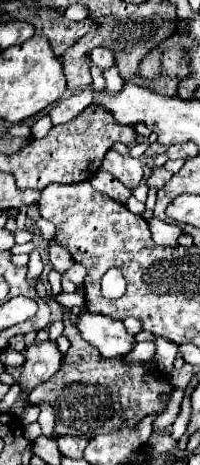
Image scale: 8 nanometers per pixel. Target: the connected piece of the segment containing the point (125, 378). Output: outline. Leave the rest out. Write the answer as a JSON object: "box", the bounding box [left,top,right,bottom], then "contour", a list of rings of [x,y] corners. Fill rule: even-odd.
{"box":[29,309,173,439],"contour":[[[61,309],[65,323],[63,335],[71,341],[69,353],[63,359],[61,369],[55,373],[55,377],[37,385],[29,395],[29,401],[33,405],[45,401],[51,403],[51,407],[55,409],[55,435],[75,435],[93,439],[95,435],[115,431],[123,419],[133,425],[151,413],[163,413],[173,391],[165,375],[155,369],[143,369],[143,363],[125,365],[121,357],[101,357],[99,351],[95,351],[95,347],[91,347],[79,335],[77,327],[69,319],[71,309]]]}

